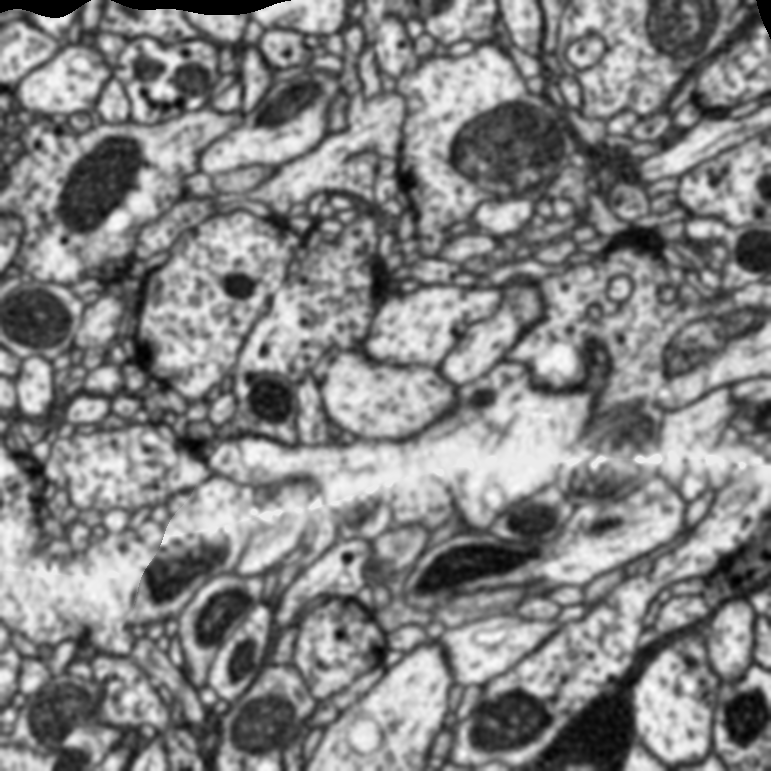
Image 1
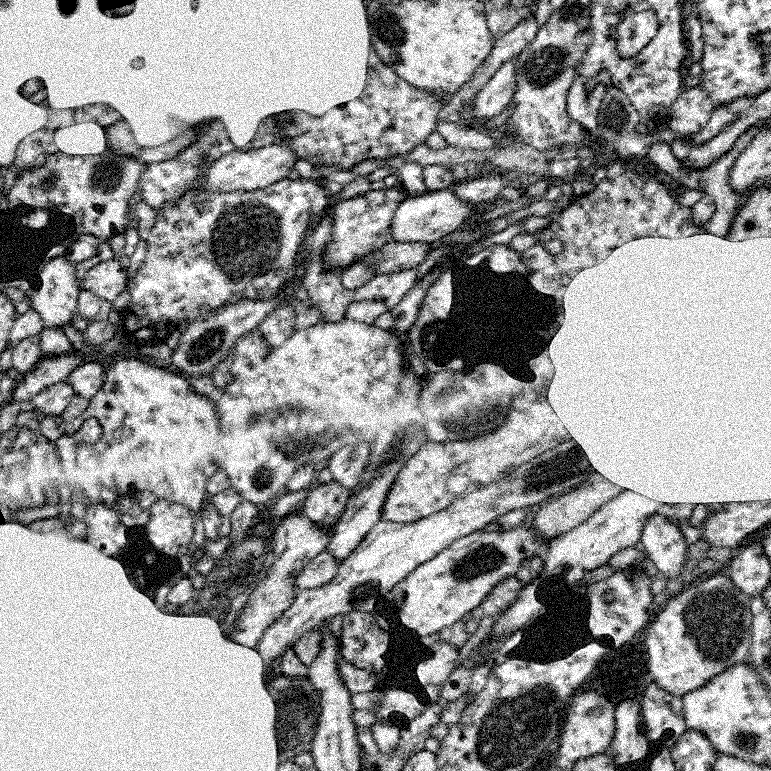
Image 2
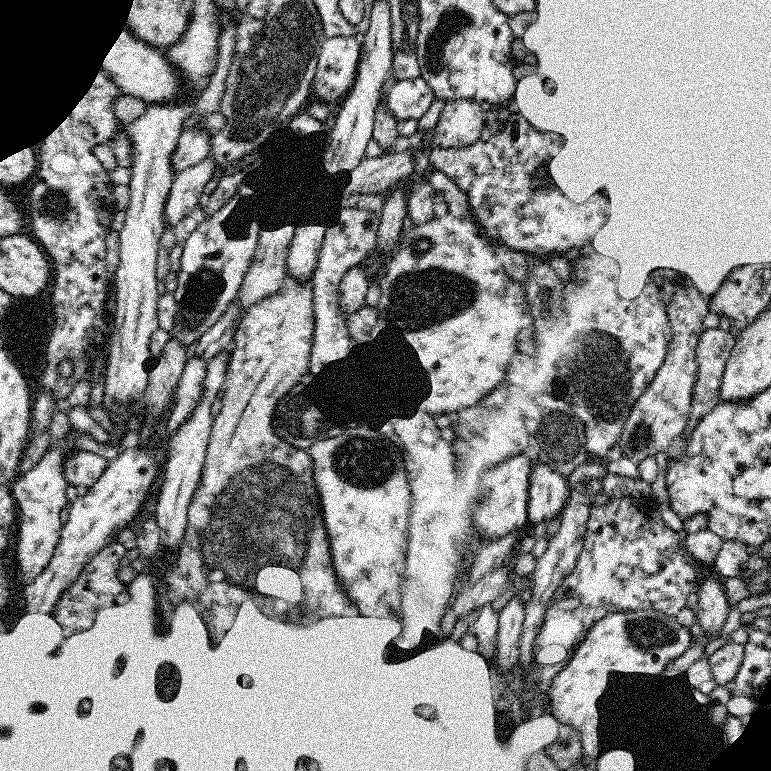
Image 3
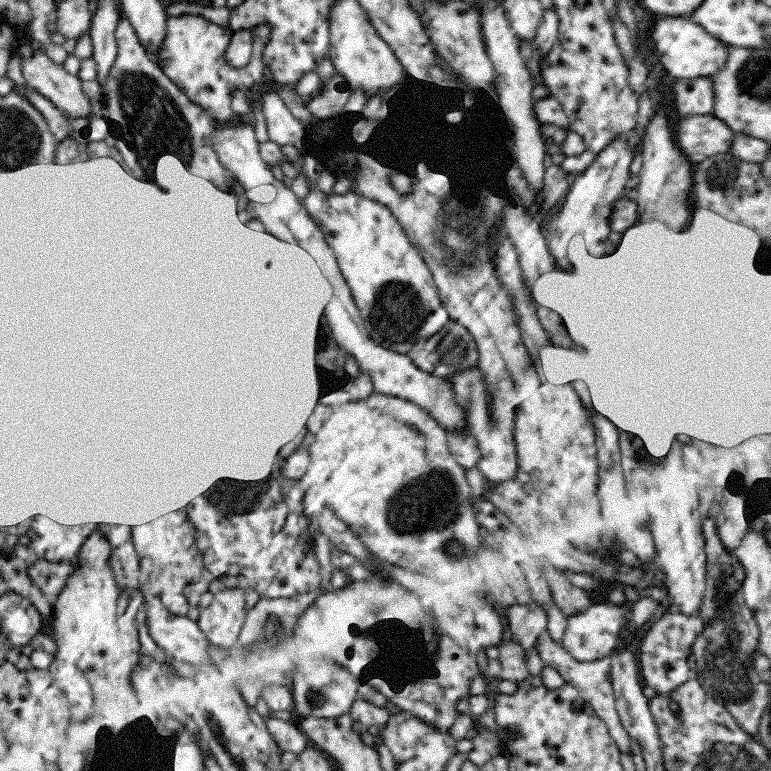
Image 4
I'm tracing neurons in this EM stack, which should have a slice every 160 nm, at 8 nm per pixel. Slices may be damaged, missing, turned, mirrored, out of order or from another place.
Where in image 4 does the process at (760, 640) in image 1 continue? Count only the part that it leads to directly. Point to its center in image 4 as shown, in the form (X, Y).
(758, 94)

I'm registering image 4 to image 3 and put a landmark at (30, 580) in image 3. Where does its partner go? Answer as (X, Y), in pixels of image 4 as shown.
(655, 69)

